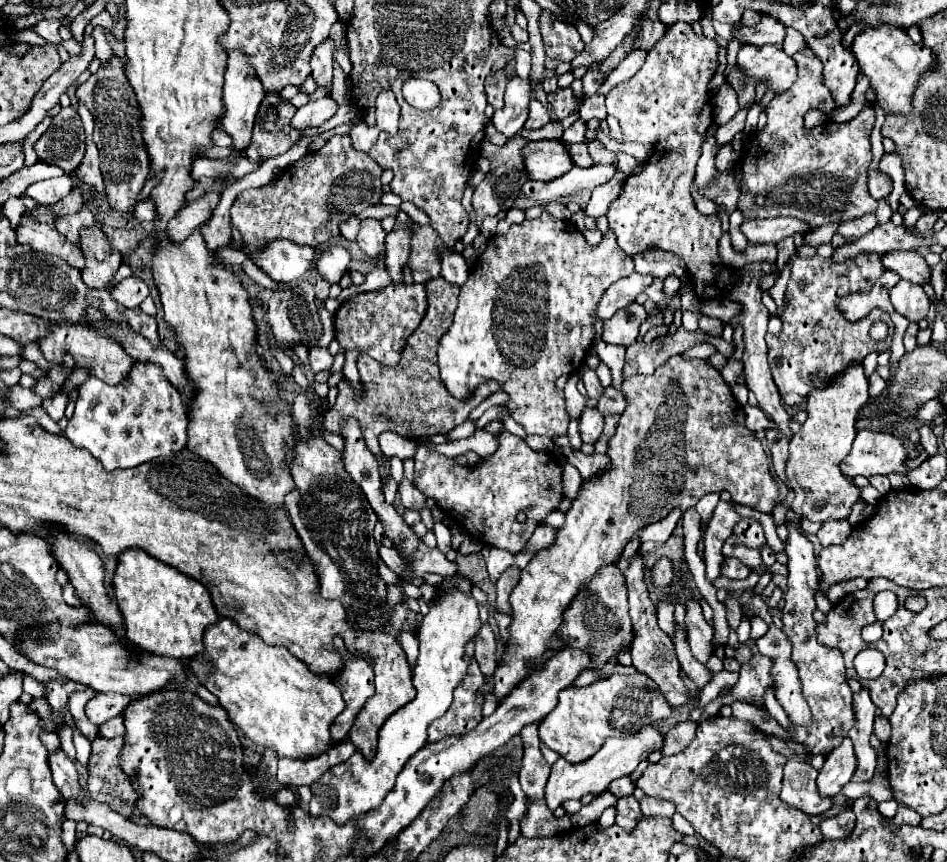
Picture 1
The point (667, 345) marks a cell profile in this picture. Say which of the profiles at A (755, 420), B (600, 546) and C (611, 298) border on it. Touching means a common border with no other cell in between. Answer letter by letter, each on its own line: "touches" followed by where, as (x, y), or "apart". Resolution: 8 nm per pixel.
A: apart
B: touches (654, 370)
C: apart

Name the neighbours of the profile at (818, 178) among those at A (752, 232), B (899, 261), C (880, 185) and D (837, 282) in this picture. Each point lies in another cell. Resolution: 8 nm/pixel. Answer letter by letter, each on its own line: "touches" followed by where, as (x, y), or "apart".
A: touches (782, 216)
B: apart
C: touches (867, 188)
D: apart

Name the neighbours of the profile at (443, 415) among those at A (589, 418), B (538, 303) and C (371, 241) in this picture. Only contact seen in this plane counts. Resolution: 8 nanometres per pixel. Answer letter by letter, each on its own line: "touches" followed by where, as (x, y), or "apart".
A: apart
B: touches (436, 356)
C: apart

